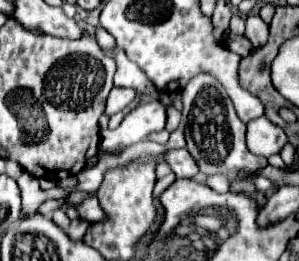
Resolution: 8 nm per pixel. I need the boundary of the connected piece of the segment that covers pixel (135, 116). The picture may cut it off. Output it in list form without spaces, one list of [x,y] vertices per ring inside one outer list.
[[[151,99],[149,103],[139,105],[135,111],[131,111],[123,123],[115,131],[101,131],[101,149],[113,149],[117,145],[133,145],[143,139],[147,139],[149,133],[161,131],[165,127],[167,109],[161,101]]]

